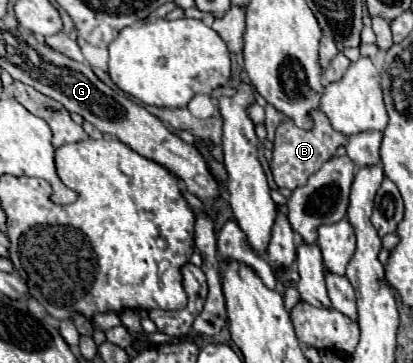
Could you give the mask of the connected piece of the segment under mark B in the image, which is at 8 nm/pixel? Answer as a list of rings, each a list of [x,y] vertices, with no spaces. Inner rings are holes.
[[[314,110],[312,112],[312,118],[314,118],[314,128],[312,130],[298,128],[292,120],[282,122],[278,126],[278,130],[276,130],[276,138],[274,138],[274,158],[270,160],[270,170],[274,174],[274,182],[280,188],[296,190],[298,186],[304,186],[308,182],[308,176],[312,176],[316,170],[320,170],[320,166],[340,146],[344,146],[348,142],[348,136],[340,136],[340,132],[336,132],[328,124],[328,118],[324,116],[324,112]]]

